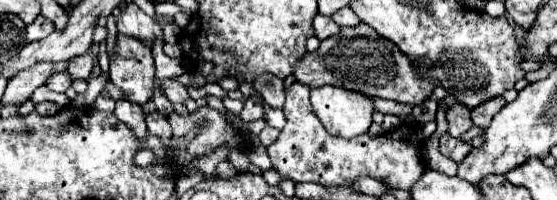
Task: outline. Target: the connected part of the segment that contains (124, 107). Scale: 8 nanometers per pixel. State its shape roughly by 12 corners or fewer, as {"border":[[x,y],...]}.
{"border":[[120,99],[114,115],[140,137],[146,135],[140,105]]}

